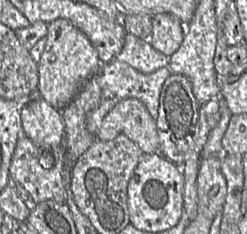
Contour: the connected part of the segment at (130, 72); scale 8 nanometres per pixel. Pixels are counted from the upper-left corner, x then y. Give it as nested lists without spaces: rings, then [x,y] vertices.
[[[116,58],[102,63],[99,72],[99,84],[101,88],[100,102],[97,108],[87,118],[87,130],[96,136],[97,131],[107,113],[120,101],[126,98],[140,100],[151,116],[156,119],[159,108],[159,98],[163,83],[171,75],[168,66],[162,67],[152,73],[144,74],[127,63],[118,61]]]

